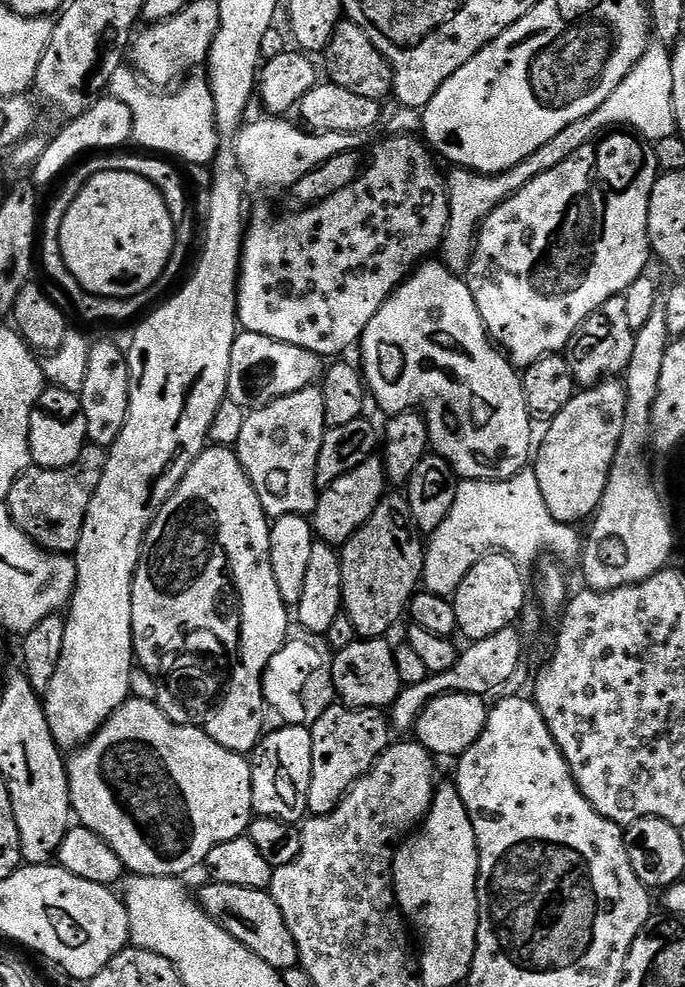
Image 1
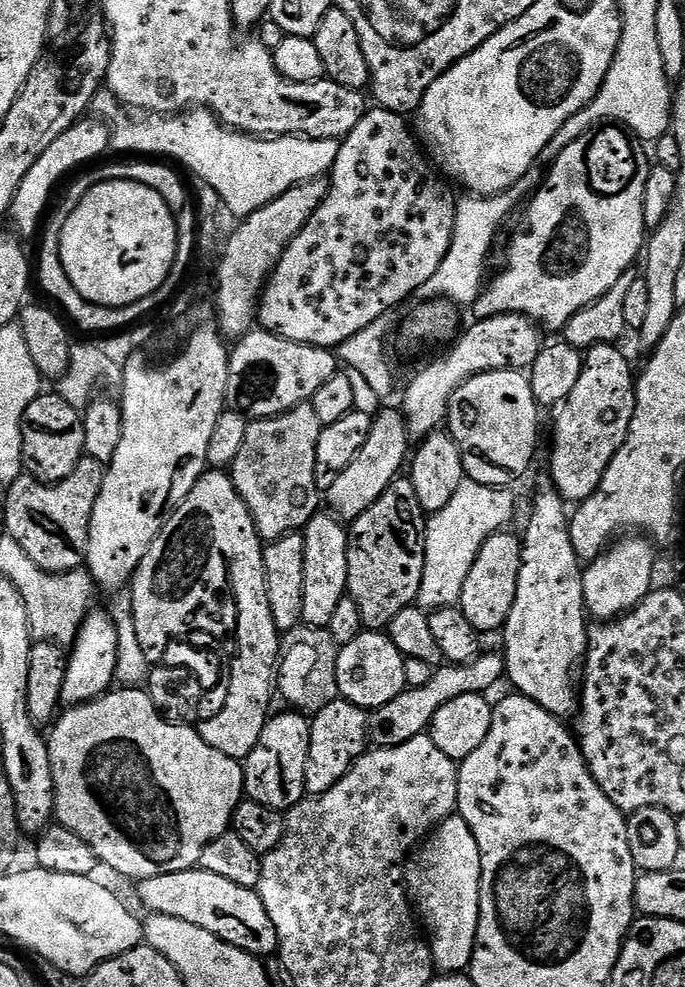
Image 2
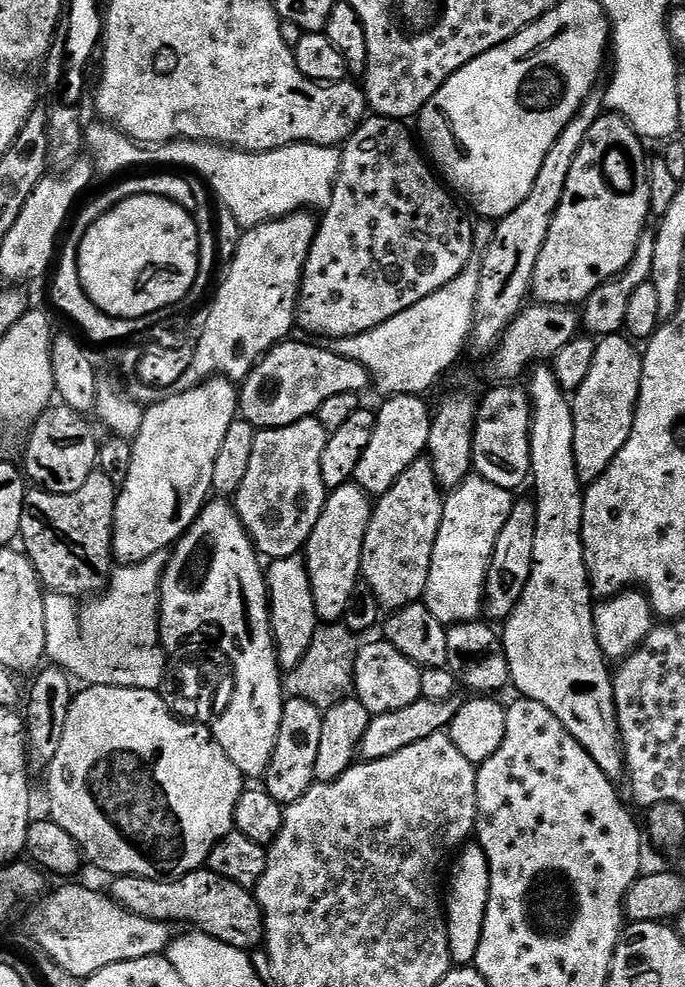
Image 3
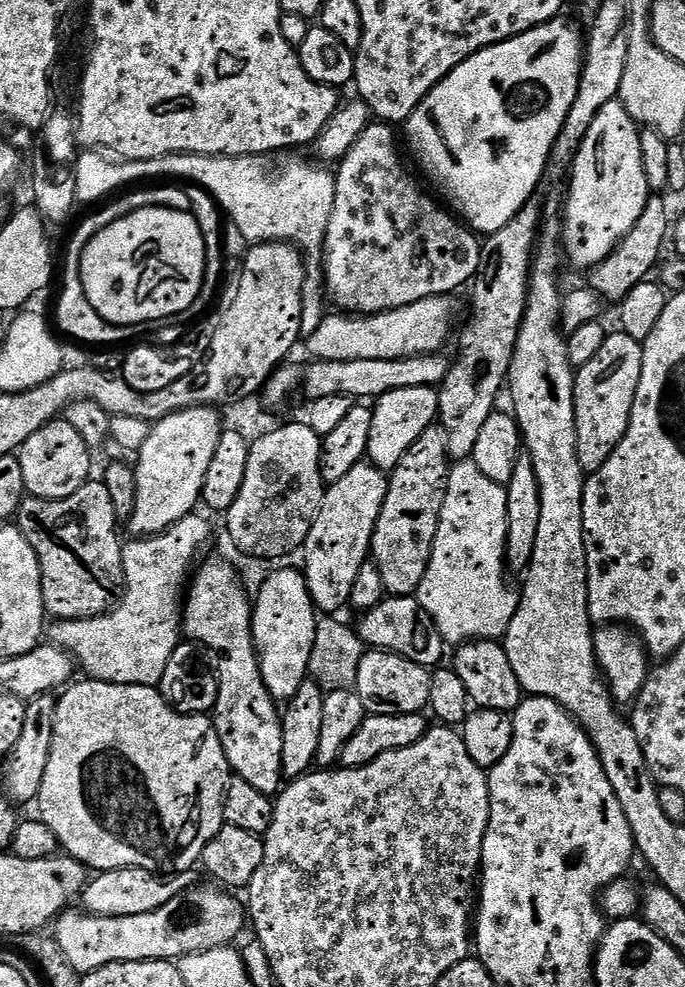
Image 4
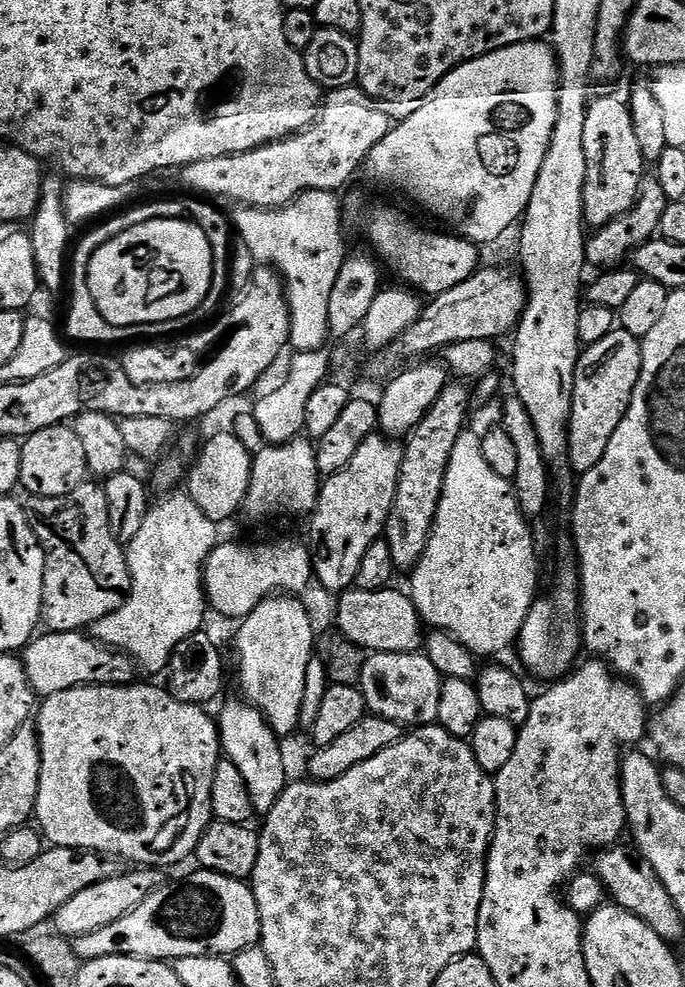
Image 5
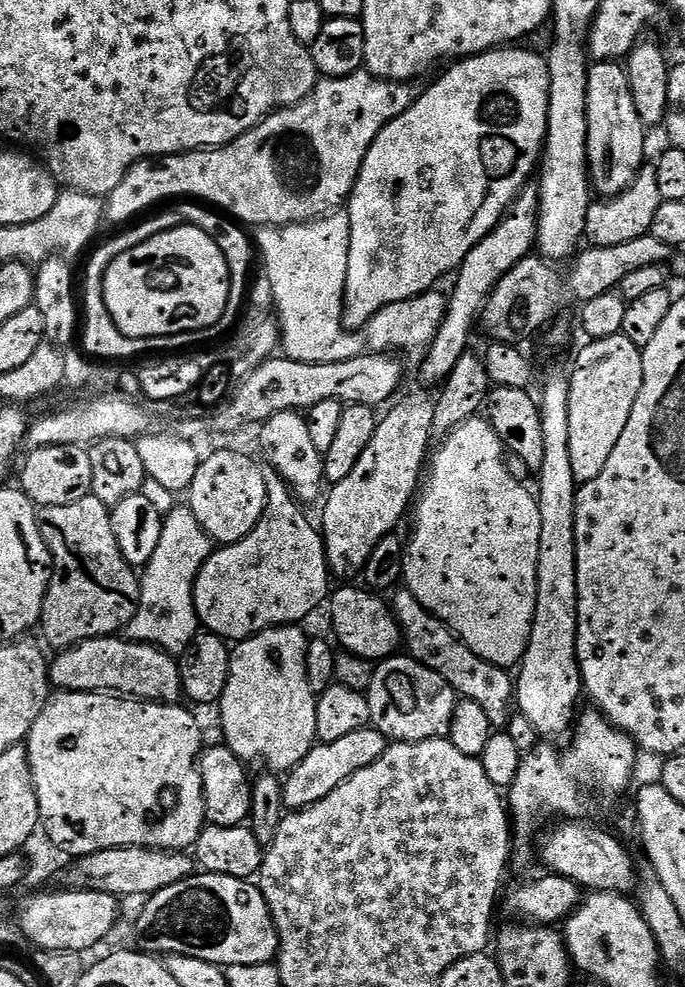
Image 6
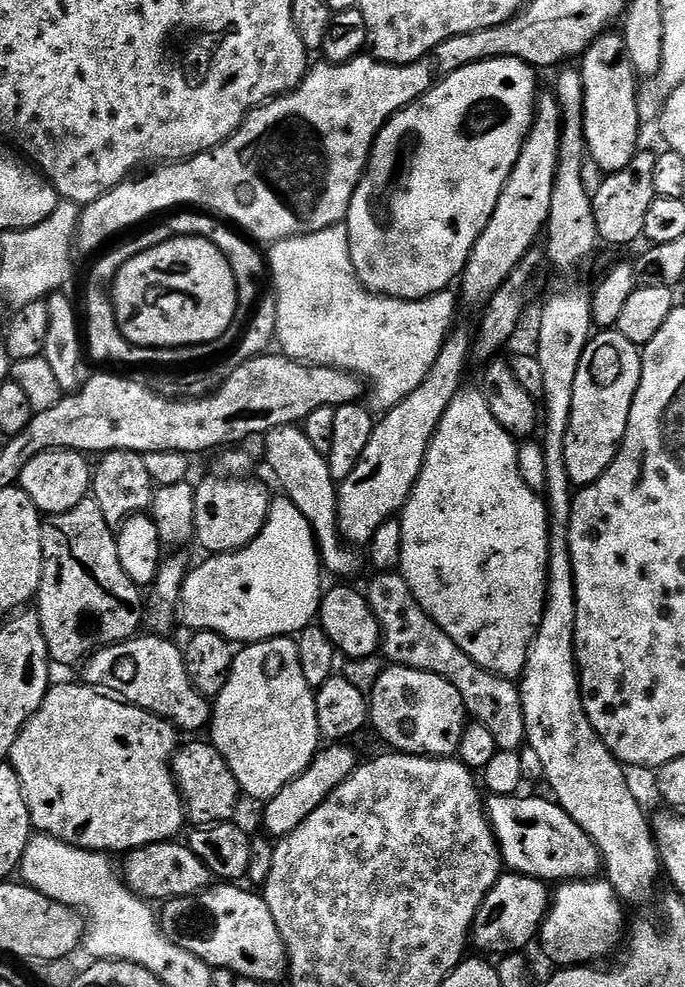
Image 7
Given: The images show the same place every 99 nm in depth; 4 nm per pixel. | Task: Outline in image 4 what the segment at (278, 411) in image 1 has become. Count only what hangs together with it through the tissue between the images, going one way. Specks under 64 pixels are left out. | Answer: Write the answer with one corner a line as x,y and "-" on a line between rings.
300,422
281,423
250,444
242,490
238,490
238,498
234,498
226,513
228,536
242,555
276,560
303,549
326,491
320,473
321,443
321,436
314,434
307,422

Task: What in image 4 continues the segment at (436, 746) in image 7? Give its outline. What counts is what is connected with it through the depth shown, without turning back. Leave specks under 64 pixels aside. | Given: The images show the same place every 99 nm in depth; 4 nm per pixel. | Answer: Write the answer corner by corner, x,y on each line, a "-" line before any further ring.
368,650
365,651
362,662
358,662
354,691
362,698
365,713
373,716
423,713
428,708
431,681
432,672
418,666
418,662
410,662
393,652

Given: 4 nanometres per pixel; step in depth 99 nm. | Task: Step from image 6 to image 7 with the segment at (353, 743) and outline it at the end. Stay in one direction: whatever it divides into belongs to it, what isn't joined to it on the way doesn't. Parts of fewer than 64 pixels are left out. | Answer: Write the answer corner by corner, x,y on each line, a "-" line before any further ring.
332,742
321,747
308,769
286,786
282,786
282,790
278,790
278,794
274,794
274,798
263,805
263,831
269,837
289,836
302,822
306,822
306,818
310,818
310,814
314,814
314,810
322,806
324,799
354,771
358,766
358,759
356,760
356,752
350,745
348,742

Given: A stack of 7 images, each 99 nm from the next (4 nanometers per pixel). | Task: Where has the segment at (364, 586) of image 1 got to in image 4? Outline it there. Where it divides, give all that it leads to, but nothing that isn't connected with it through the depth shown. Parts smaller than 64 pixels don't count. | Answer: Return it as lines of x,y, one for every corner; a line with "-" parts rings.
433,426
426,429
422,438
418,438
418,442
414,442
414,446
406,450
406,454
402,454
402,462
398,462
398,466
393,468
388,476
386,502
382,502
382,510
374,526
370,553
371,563
376,564
382,573
382,586
388,596
415,596
422,578
426,578
452,466
453,461
449,457
446,446
446,432
444,428

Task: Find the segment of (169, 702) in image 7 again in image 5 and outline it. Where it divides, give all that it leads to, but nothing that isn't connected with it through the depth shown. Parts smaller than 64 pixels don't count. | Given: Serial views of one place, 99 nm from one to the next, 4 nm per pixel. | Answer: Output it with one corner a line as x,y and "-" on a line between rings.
45,631
23,649
22,659
26,678
33,692
40,698
62,694
75,688
128,686
133,683
133,661
123,654
117,654
84,632

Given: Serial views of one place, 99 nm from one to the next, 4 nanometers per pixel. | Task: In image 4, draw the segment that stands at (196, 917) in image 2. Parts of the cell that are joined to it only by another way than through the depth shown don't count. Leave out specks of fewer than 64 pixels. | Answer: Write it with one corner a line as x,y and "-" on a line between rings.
123,868
110,870
93,875
85,884
82,893
83,911
91,912
93,916
133,916
158,910
158,906
166,906
170,898
182,894
187,888
197,883
195,871
189,870
172,874
165,878
163,875
142,870
141,868

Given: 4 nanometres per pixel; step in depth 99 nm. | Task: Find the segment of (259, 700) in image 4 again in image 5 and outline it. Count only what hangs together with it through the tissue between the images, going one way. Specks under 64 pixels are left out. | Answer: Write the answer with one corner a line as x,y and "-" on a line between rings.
243,699
232,700
218,715
218,727
220,730
220,746
223,755
234,766
238,766
238,771
242,773
242,778
246,781
246,790
250,790
252,807
257,813
267,814
278,802
278,798
290,783
288,772
284,769
284,752
280,749
281,741
278,739
272,727
269,726
267,718
251,704

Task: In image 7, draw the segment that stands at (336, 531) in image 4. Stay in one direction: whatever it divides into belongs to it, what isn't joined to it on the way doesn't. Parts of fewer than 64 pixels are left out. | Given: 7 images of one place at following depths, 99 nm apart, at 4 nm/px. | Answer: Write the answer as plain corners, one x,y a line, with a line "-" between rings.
459,328
448,333
434,366
430,366
418,390
375,421
370,442
366,442
366,450
362,450
362,458
358,458
358,466
350,470
345,480
339,481
337,522
343,539
349,545
368,545
374,538
374,530
378,530
382,522
393,519
408,501
408,495
412,493
424,465
428,443
450,402
465,387
464,371
472,356
474,336
471,331

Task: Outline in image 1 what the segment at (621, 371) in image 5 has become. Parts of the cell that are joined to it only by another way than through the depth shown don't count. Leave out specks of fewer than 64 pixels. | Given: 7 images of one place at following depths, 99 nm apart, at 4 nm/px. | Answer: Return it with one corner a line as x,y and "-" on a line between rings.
613,378
611,380
604,381
603,384
596,384
593,388
585,388
577,391
570,402
566,402
566,406
562,406
562,410
556,416
551,417
550,423
552,424
548,428
548,433
544,436
544,445
539,445
538,451
534,456
534,471
538,478
538,486
542,486
542,498
546,498
546,510
550,510
552,517
560,524
570,524
573,526
579,525
579,520
584,520
593,515
596,509
599,508
602,498
604,497
604,491
608,485
608,479
610,478
610,470
612,469
612,463
614,462
614,454
618,450
618,442
622,438
622,426
626,422
626,400
628,394
624,389
623,383
619,379

